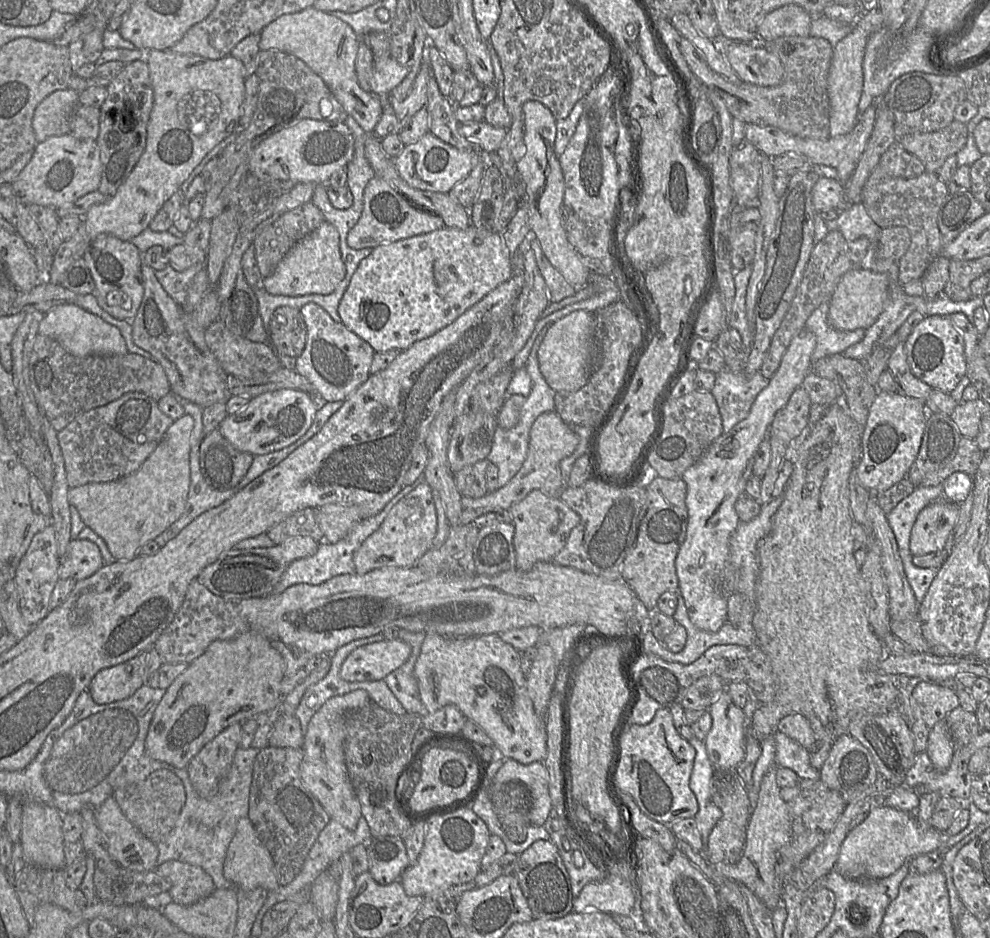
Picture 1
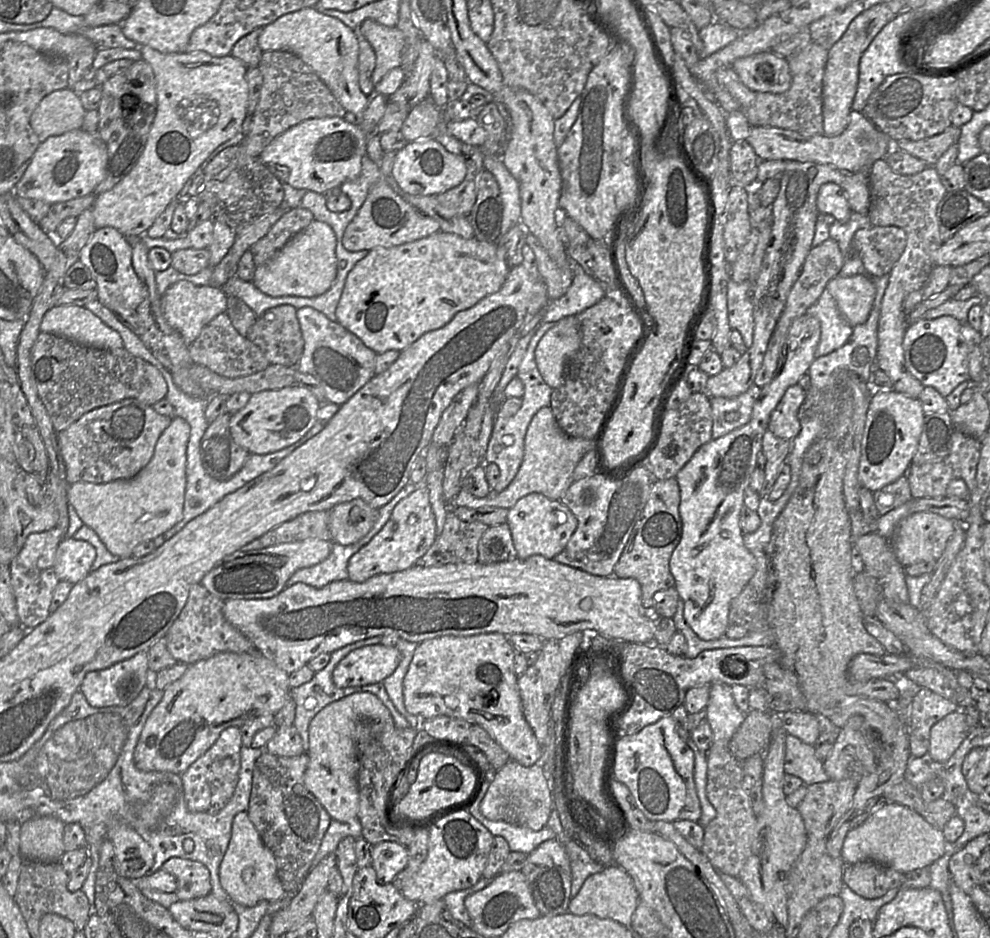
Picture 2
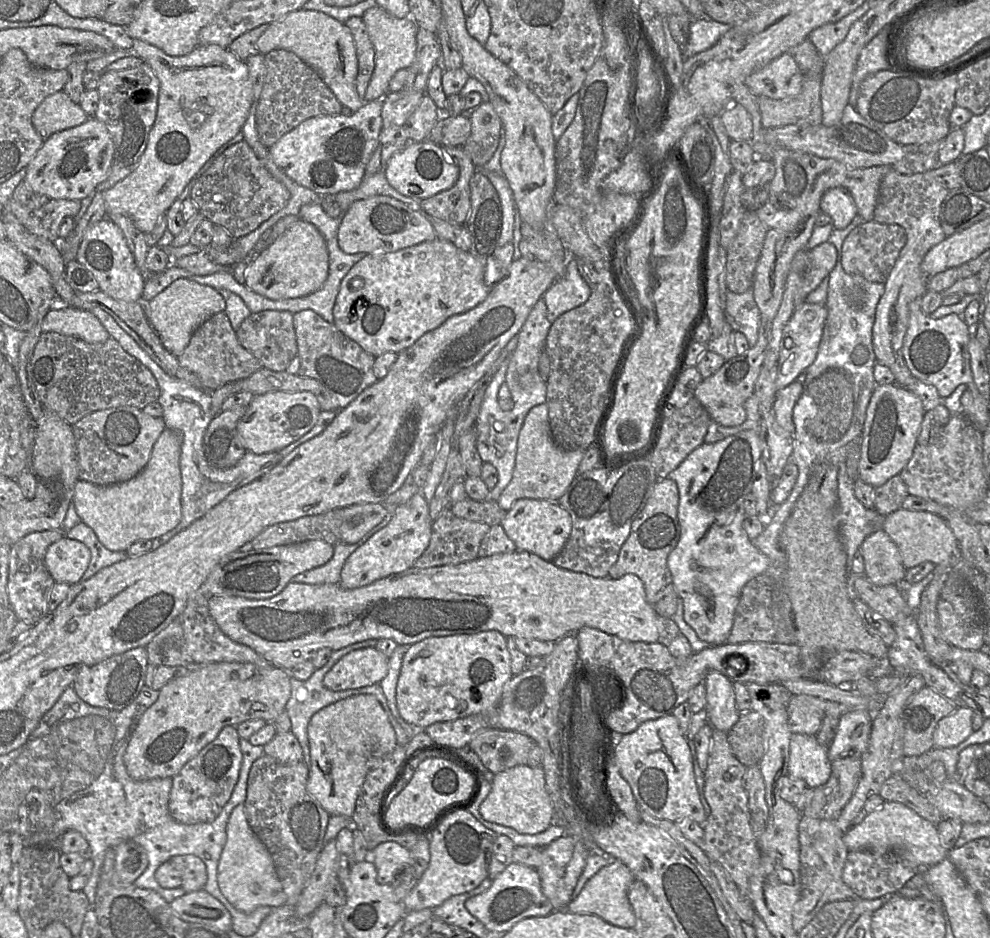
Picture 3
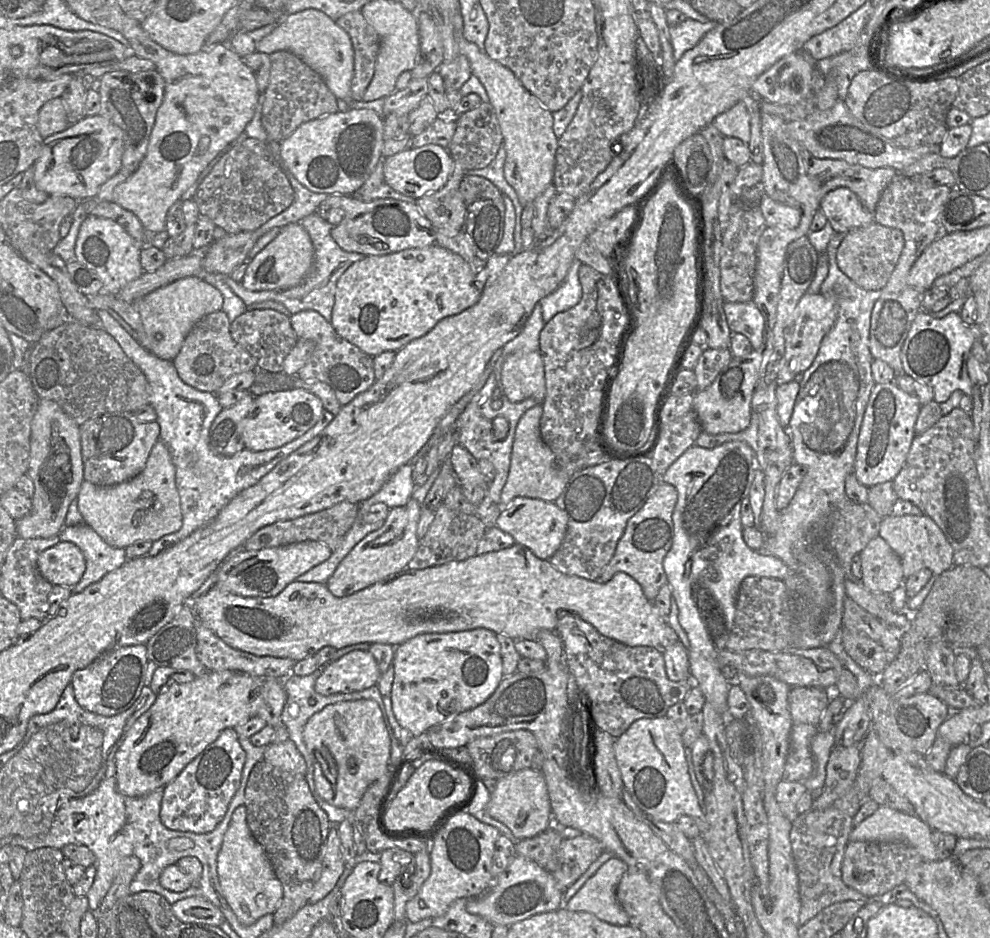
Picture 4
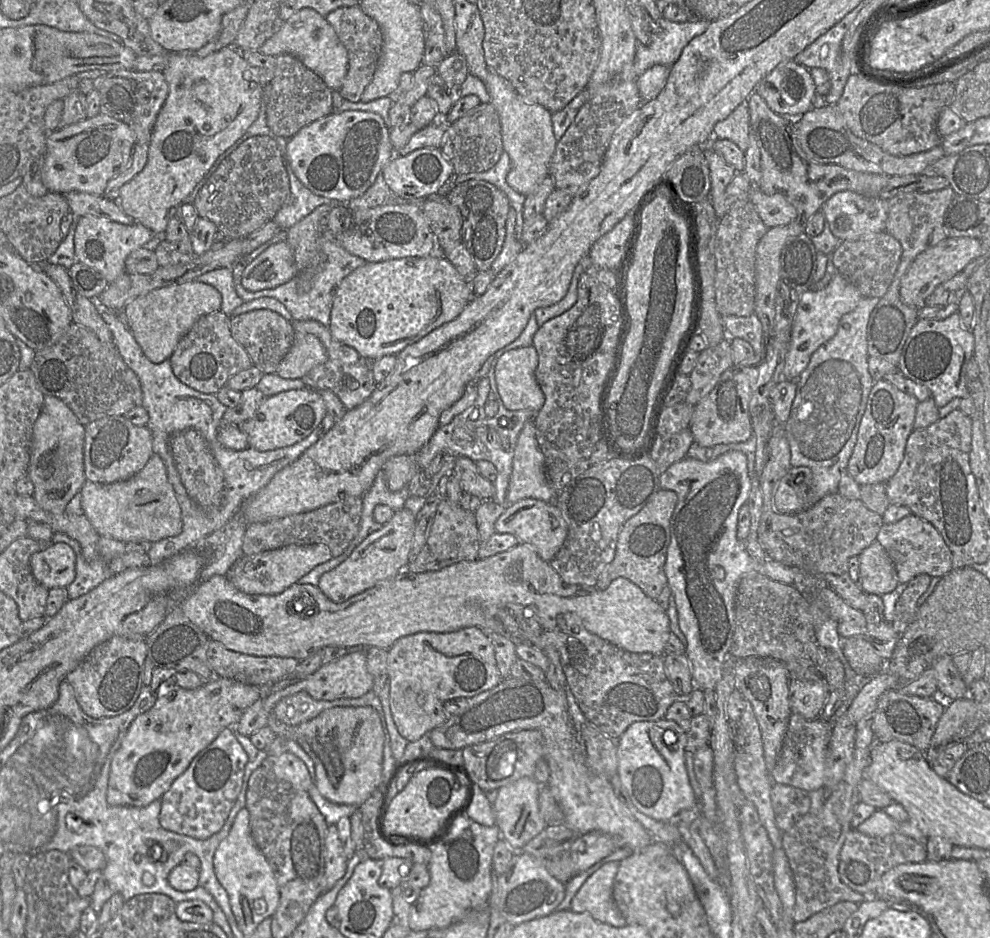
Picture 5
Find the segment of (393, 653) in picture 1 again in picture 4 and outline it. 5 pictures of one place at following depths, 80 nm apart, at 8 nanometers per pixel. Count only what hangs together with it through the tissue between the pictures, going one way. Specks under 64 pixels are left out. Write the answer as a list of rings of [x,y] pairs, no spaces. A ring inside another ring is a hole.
[[[354,650],[335,661],[329,661],[314,688],[323,696],[362,691],[377,685],[381,675],[369,651]]]

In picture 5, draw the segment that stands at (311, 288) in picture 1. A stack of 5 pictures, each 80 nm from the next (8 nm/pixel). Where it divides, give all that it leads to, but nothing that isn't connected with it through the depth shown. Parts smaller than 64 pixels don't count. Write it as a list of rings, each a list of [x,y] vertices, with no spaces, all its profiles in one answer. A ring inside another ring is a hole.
[[[287,241],[269,246],[246,265],[241,285],[249,291],[272,289],[297,275],[293,250]]]

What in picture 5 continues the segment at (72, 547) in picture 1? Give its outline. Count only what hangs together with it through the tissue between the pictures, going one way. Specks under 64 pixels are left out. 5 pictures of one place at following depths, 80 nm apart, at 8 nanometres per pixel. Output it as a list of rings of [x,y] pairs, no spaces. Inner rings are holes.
[[[63,542],[50,543],[30,558],[33,576],[47,589],[67,588],[75,578],[75,563],[74,550]]]

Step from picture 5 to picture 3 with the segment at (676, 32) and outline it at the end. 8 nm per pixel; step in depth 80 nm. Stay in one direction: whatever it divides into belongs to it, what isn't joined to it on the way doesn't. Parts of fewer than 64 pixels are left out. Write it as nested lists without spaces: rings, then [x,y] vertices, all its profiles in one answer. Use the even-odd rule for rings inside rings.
[[[692,17],[687,43],[680,47],[683,61],[712,47],[731,27],[712,19],[693,19]]]

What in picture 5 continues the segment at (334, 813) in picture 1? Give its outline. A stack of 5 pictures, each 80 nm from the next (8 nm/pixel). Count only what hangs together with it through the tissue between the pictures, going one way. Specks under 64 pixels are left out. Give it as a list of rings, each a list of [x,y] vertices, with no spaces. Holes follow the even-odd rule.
[[[371,706],[333,707],[298,726],[287,725],[271,713],[267,726],[277,736],[295,741],[311,757],[315,766],[315,785],[320,794],[330,802],[360,806],[378,788],[383,768],[384,731],[377,711]]]

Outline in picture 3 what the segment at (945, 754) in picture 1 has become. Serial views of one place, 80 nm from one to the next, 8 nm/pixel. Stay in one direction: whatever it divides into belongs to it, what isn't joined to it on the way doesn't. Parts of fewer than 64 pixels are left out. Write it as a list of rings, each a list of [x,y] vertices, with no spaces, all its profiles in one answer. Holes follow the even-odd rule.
[[[959,707],[942,718],[933,732],[933,748],[953,748],[965,741],[973,732],[973,715],[972,709]]]

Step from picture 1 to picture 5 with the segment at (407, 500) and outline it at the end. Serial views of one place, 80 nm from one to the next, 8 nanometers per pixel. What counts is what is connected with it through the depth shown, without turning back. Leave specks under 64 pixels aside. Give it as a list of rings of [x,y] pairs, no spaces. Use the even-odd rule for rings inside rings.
[[[407,508],[394,512],[381,529],[369,534],[351,554],[334,569],[321,575],[318,588],[335,603],[342,603],[381,581],[392,578],[406,569],[415,529],[415,515]]]

